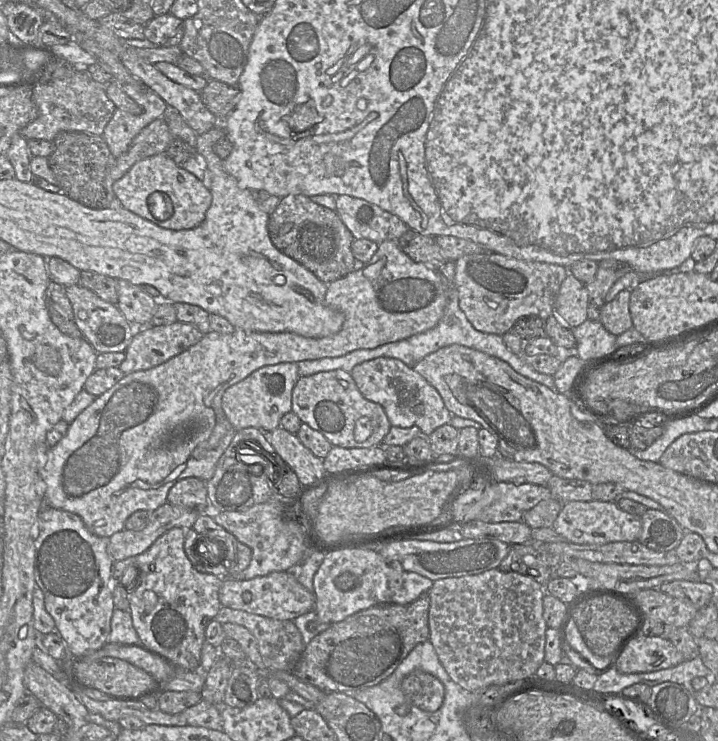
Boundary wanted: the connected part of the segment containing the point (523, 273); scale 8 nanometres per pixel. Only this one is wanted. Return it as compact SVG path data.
M482 252L455 261L453 285L459 307L472 326L478 331L502 336L525 316L539 316L545 320L554 314L556 296L568 274L568 267L563 265Z

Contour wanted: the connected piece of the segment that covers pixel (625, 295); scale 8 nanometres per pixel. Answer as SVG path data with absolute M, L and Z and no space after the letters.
M624 289L620 291L612 301L604 303L604 305L600 308L599 321L615 336L618 336L633 327L633 321L630 313L630 297L631 289Z

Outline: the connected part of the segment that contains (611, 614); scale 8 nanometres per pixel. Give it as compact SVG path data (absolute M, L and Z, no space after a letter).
M608 595L583 601L572 614L566 628L566 642L577 651L591 667L604 672L616 646L628 637L636 627L636 616L622 601Z

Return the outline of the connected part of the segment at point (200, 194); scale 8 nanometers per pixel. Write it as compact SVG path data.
M165 154L154 155L135 163L122 178L114 182L113 192L123 208L159 227L175 231L192 229L200 225L211 205L208 185L183 169L181 165L175 164Z

